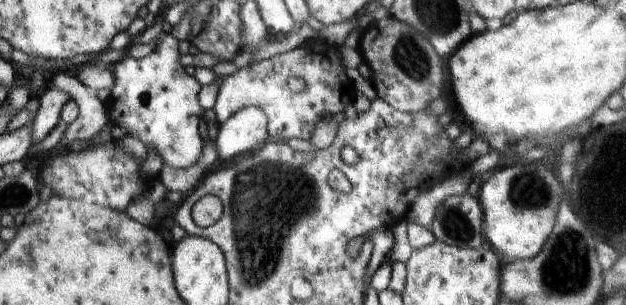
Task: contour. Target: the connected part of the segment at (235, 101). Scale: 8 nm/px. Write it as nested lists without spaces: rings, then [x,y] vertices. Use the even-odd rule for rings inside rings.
[[[352,28],[341,46],[330,44],[321,38],[306,40],[294,50],[260,60],[239,69],[230,77],[225,77],[220,84],[218,98],[213,108],[216,122],[221,125],[240,108],[256,106],[264,110],[264,116],[268,120],[269,142],[286,143],[292,138],[310,140],[318,120],[326,114],[332,116],[343,114],[346,104],[353,102],[355,90],[348,79],[346,62],[344,62],[346,59],[341,49],[350,47],[359,51],[360,35],[360,30]],[[290,78],[302,78],[306,82],[306,90],[294,94],[288,88]]]

